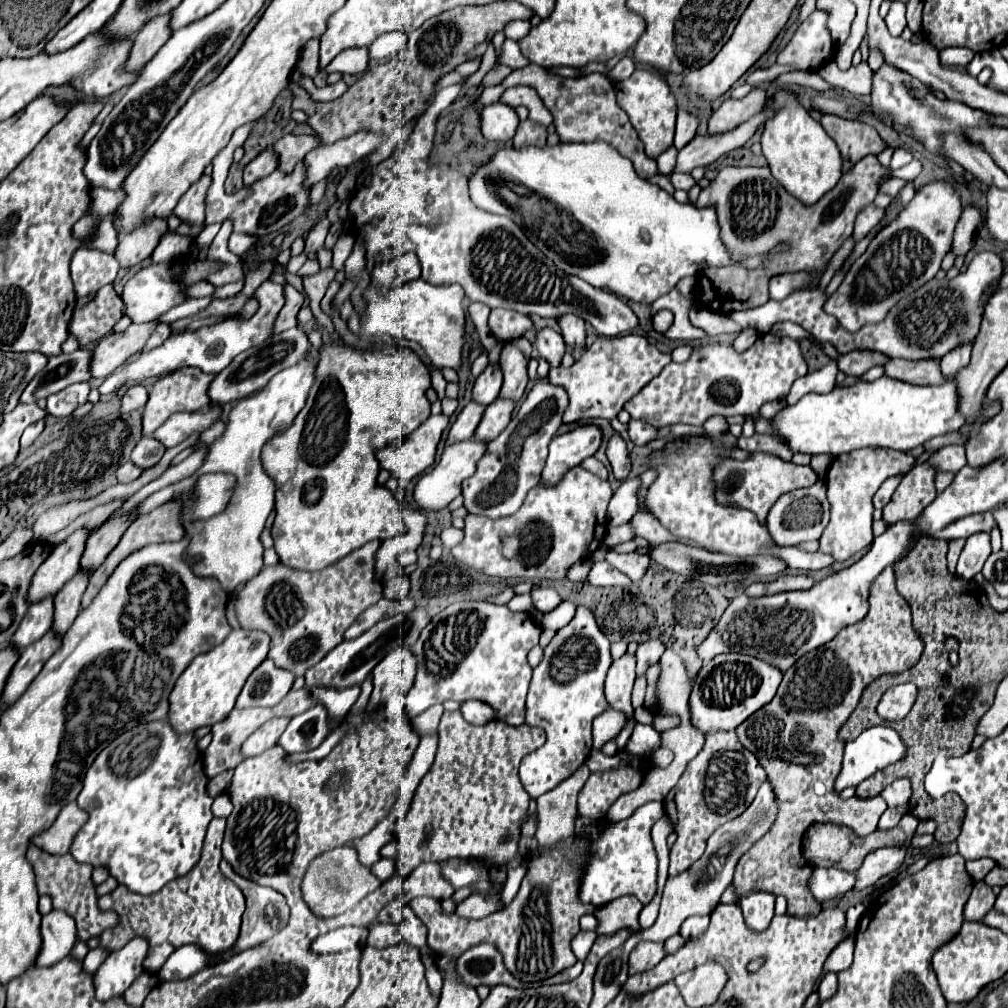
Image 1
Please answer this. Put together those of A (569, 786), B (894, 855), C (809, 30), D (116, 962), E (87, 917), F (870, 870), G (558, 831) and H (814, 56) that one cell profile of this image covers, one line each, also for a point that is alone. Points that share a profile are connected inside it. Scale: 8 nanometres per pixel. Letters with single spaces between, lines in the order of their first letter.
A G
B F
C H
D
E

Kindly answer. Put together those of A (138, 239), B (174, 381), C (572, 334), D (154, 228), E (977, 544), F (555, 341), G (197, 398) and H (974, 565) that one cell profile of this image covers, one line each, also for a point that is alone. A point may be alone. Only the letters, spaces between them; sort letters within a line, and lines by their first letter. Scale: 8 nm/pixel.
A D
B G
C
E H
F

